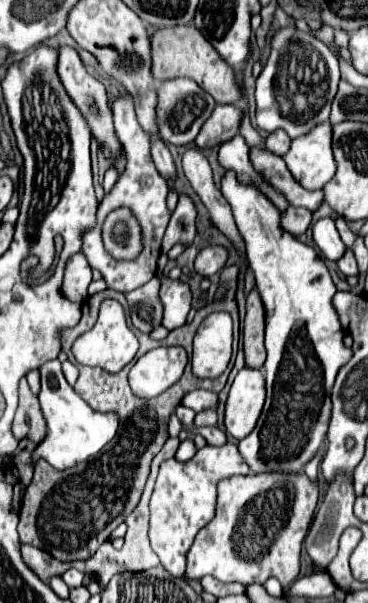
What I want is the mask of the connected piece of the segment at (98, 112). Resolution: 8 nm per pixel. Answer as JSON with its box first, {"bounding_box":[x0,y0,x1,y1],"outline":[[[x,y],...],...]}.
{"bounding_box":[58,47,122,157],"outline":[[[60,47],[60,57],[58,57],[58,73],[62,77],[62,83],[66,85],[66,91],[70,93],[70,97],[74,97],[74,103],[82,109],[90,129],[92,129],[92,135],[98,139],[98,143],[102,145],[102,151],[106,157],[118,157],[122,145],[120,141],[116,139],[116,133],[114,133],[114,125],[112,125],[112,109],[108,107],[108,99],[106,99],[106,91],[104,91],[104,85],[92,77],[86,67],[82,65],[76,49],[72,47]]]}

